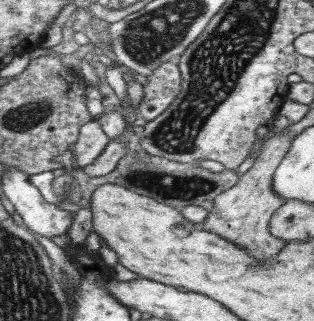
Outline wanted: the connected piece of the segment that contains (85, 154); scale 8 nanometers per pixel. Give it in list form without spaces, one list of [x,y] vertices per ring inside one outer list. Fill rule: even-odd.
[[[97,120],[81,125],[79,138],[74,144],[73,166],[81,170],[84,166],[91,164],[105,150],[109,141],[109,137]]]

